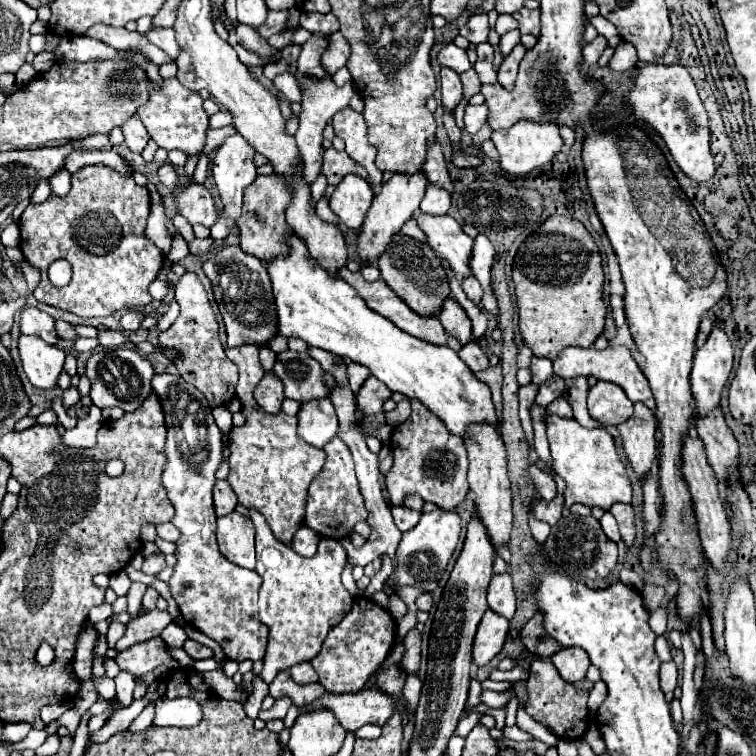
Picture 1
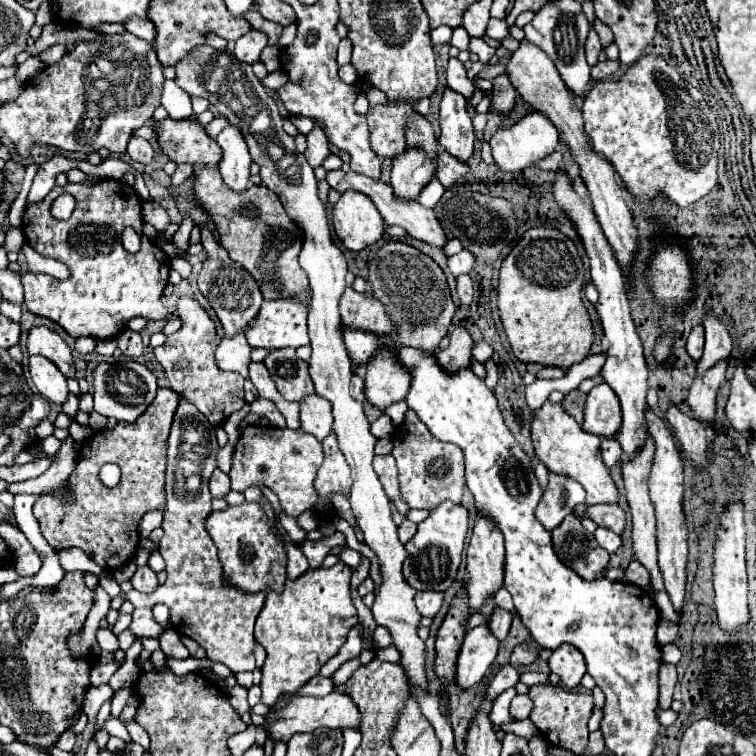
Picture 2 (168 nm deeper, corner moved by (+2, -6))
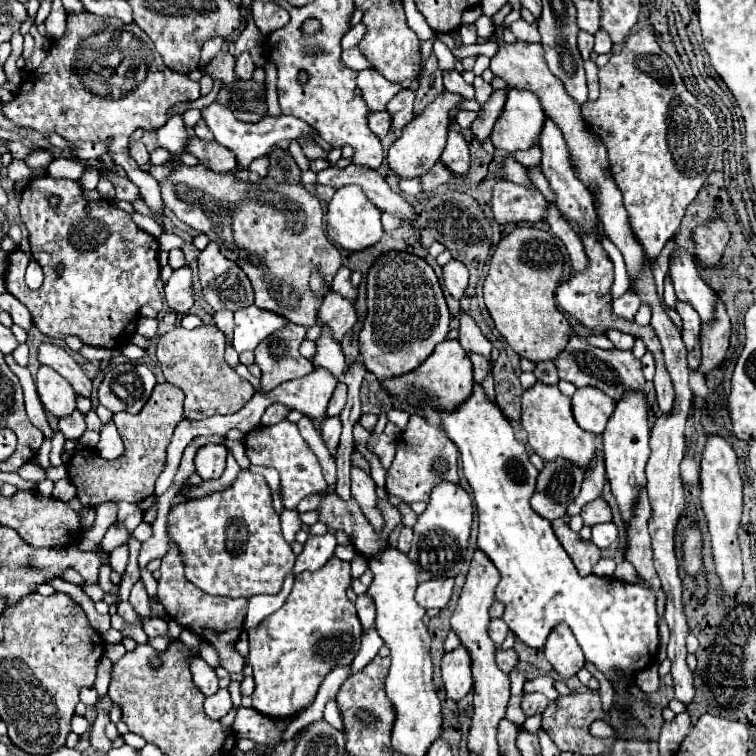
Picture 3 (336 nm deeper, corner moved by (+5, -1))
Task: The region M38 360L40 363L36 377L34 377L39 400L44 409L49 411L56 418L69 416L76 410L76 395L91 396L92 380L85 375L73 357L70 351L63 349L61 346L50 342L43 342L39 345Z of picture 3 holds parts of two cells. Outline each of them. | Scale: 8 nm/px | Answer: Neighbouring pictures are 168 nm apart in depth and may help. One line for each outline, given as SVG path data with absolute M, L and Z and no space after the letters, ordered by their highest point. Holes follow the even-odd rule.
M43 342L39 345L38 360L40 364L50 366L59 375L63 376L66 382L71 384L78 396L91 396L92 380L85 375L70 351L50 342Z
M40 364L34 381L44 409L56 418L69 416L76 410L75 390L53 368Z

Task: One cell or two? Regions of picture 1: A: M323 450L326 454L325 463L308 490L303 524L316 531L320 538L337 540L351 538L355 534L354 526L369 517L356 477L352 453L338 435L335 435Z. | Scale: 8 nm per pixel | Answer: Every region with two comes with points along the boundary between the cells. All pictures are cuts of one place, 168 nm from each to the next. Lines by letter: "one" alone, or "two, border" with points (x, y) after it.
A: one

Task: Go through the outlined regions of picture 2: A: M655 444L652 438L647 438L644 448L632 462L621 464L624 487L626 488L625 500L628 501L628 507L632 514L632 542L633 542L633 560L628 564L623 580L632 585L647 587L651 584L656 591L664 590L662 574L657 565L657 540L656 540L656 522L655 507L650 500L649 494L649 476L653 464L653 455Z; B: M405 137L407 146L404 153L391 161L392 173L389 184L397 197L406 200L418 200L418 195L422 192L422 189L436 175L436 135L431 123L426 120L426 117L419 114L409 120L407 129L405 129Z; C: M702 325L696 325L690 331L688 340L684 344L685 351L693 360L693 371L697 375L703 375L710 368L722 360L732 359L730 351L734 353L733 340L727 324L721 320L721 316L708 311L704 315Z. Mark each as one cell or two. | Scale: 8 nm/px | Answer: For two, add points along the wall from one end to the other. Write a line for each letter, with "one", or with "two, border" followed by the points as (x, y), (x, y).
A: two, border (633, 560), (635, 559), (647, 571), (650, 583)
B: two, border (407, 146), (420, 147), (435, 157)
C: two, border (703, 325), (704, 341), (702, 353), (700, 358), (694, 363)

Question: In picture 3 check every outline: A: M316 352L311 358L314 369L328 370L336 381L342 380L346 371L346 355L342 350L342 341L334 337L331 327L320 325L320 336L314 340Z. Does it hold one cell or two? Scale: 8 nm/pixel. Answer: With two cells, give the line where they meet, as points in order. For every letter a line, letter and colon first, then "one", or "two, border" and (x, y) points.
A: one

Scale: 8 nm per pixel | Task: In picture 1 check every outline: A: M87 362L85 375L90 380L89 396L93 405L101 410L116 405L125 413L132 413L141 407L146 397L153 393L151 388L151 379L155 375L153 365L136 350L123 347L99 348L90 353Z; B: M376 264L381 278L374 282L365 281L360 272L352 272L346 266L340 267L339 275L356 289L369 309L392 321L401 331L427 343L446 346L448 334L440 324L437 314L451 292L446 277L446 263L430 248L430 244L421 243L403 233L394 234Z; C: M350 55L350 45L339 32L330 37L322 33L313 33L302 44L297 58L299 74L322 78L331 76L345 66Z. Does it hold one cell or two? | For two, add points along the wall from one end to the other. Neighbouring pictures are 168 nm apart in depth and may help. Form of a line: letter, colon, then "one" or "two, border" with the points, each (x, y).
A: one
B: two, border (380, 278), (401, 300), (420, 315), (436, 316)
C: two, border (329, 37), (320, 57), (320, 66), (327, 75)

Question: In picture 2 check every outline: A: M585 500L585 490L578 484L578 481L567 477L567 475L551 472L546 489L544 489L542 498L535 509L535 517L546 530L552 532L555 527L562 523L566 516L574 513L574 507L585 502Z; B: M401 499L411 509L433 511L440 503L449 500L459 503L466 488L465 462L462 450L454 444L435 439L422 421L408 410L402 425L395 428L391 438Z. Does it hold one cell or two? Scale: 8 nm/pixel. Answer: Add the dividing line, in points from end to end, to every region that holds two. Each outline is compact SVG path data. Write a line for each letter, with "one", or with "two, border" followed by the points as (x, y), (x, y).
A: one
B: one

